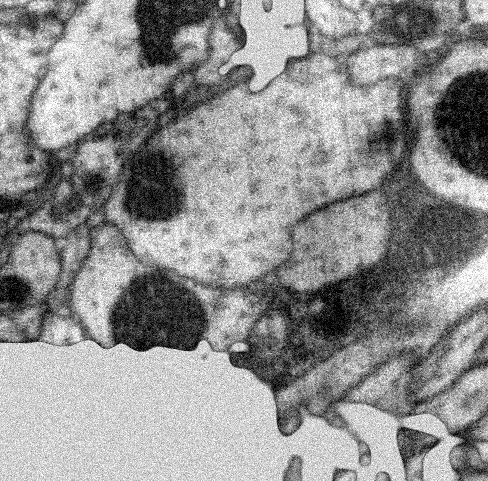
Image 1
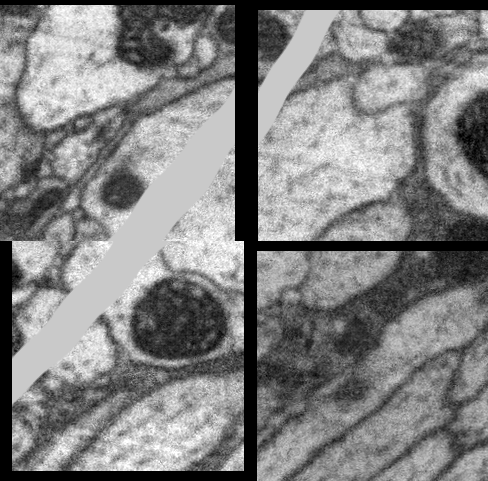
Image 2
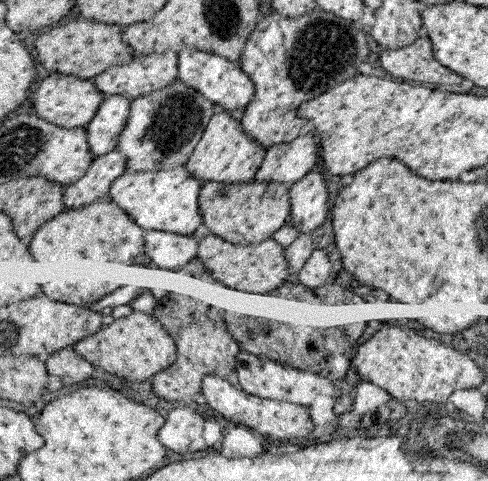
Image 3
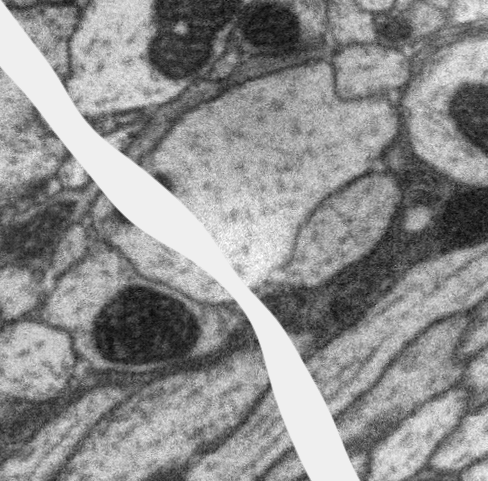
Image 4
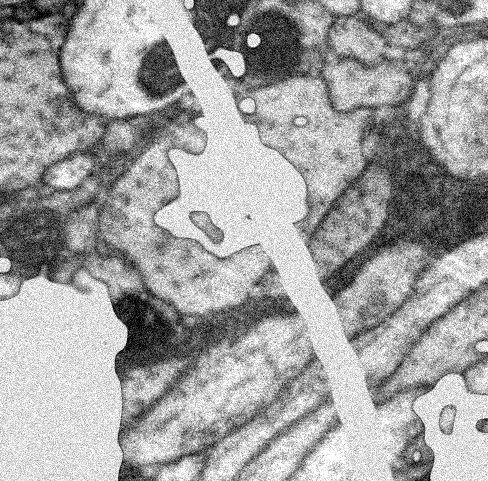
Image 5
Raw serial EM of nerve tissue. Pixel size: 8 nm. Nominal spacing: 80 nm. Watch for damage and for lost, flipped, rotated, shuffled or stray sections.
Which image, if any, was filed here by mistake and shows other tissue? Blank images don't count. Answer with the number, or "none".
3

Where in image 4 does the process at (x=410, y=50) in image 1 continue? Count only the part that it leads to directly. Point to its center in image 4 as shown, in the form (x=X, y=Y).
(x=358, y=72)

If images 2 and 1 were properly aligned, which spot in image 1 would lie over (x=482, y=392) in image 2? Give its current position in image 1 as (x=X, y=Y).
(x=460, y=374)

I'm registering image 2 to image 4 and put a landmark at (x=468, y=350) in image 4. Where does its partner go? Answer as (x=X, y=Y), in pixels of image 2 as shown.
(x=481, y=375)

